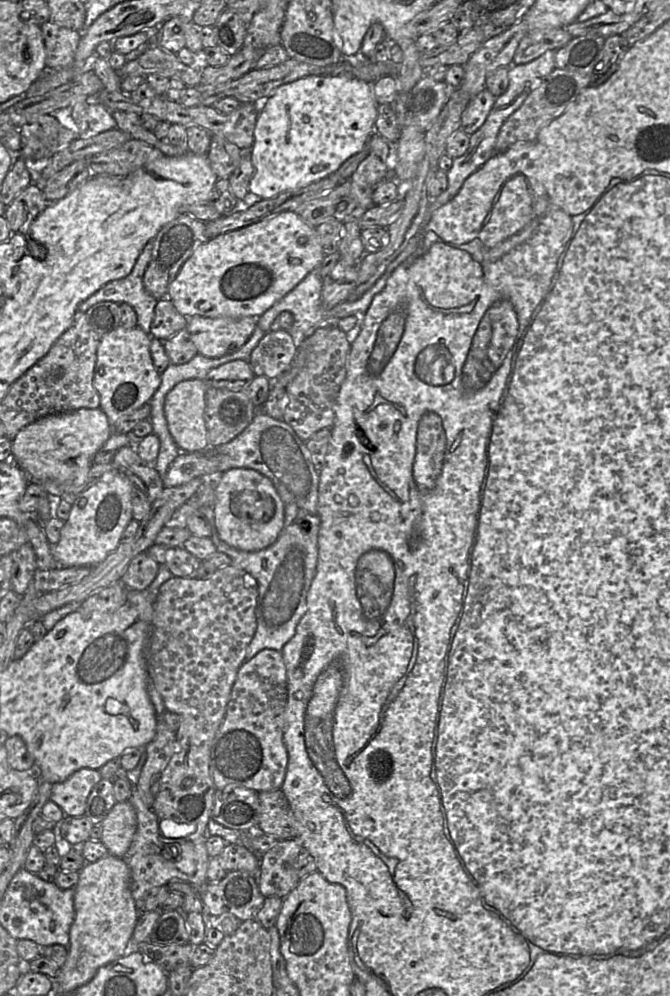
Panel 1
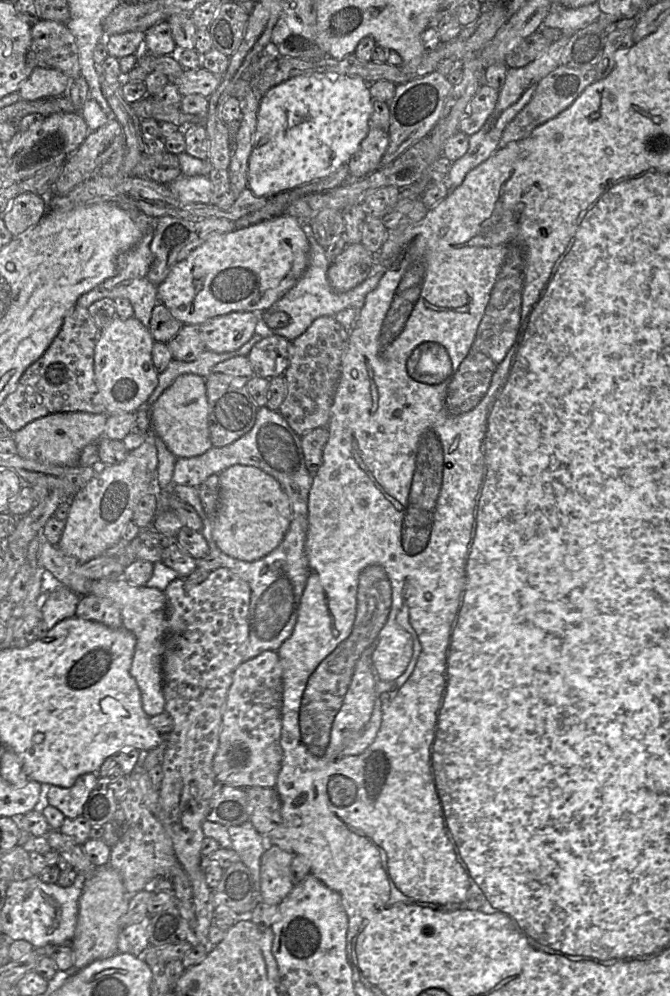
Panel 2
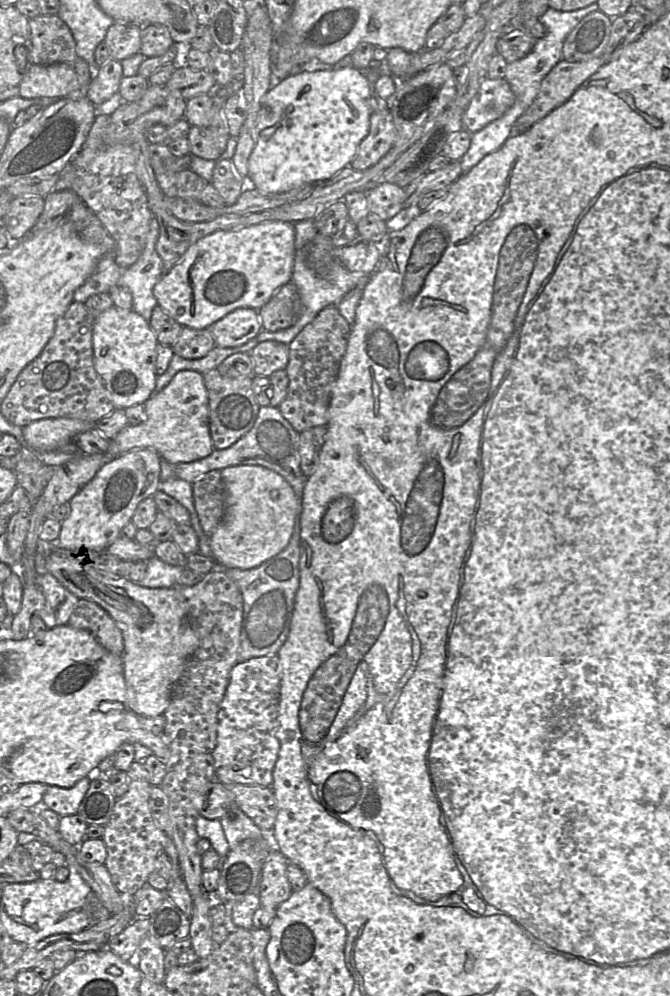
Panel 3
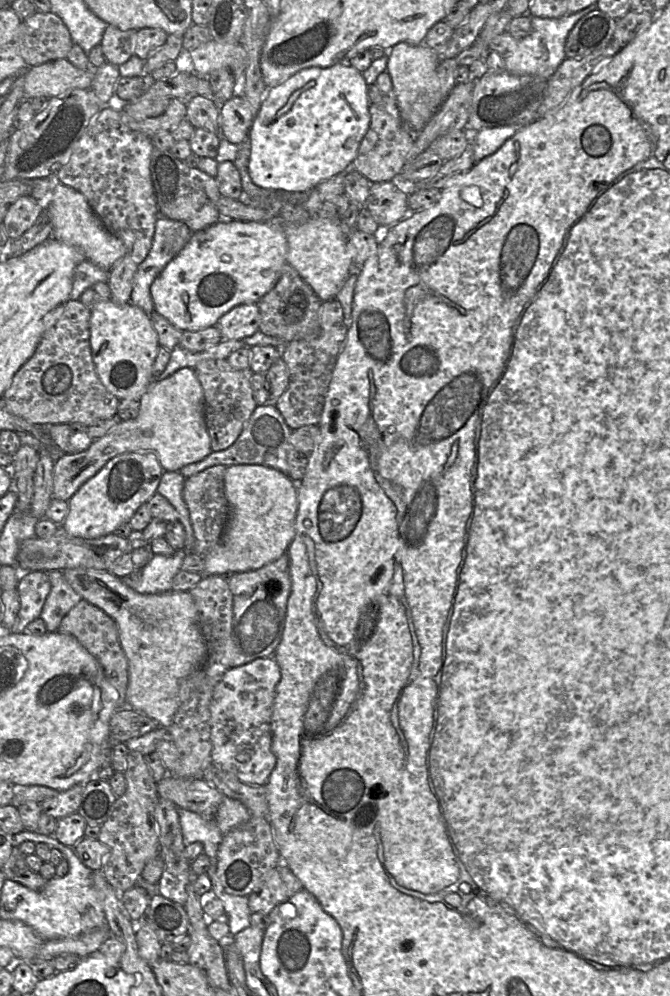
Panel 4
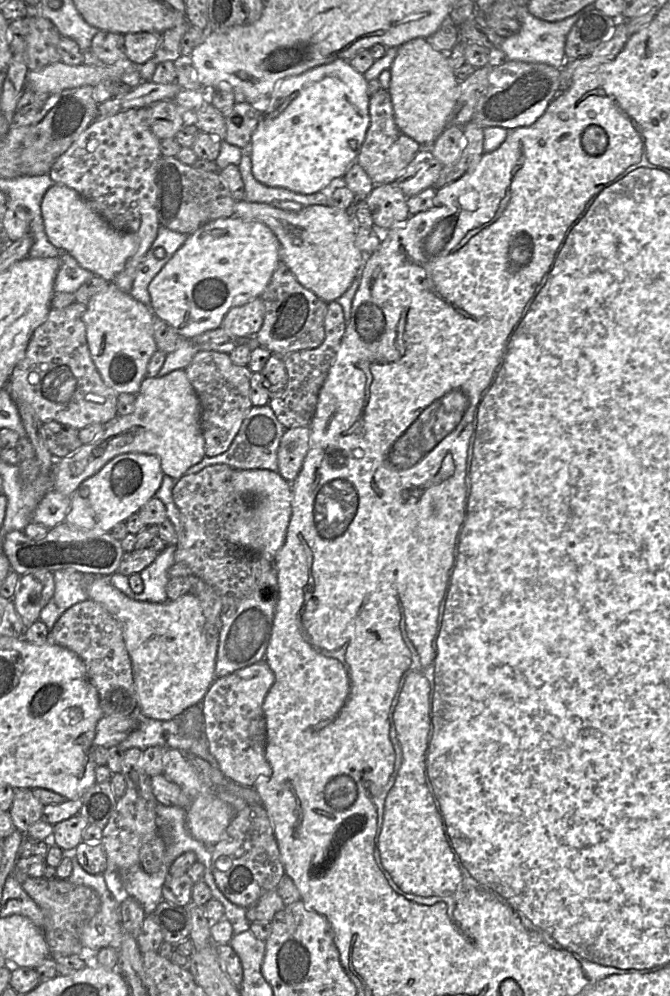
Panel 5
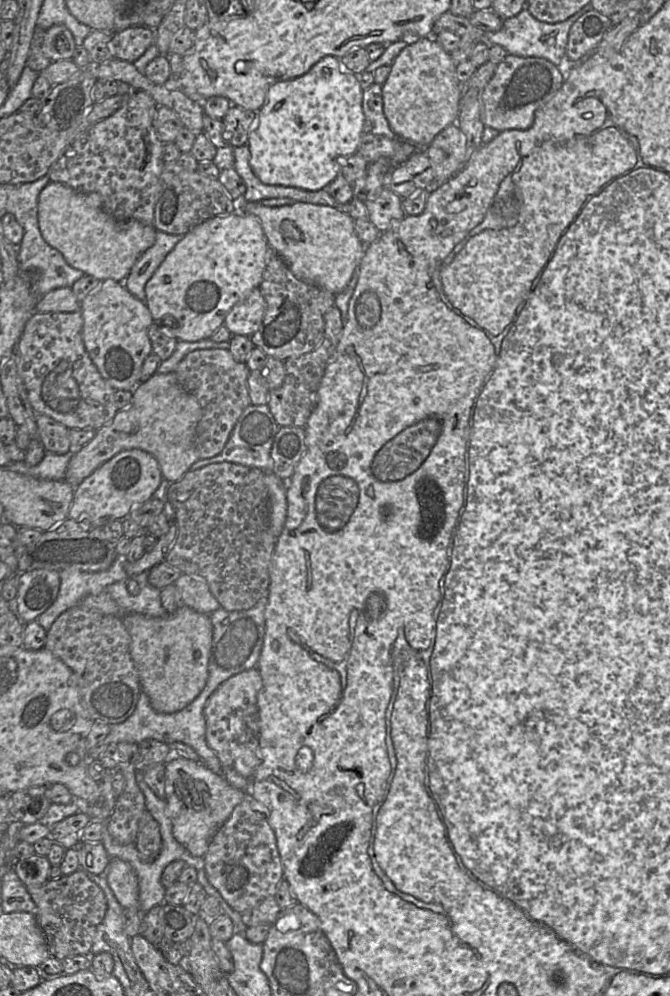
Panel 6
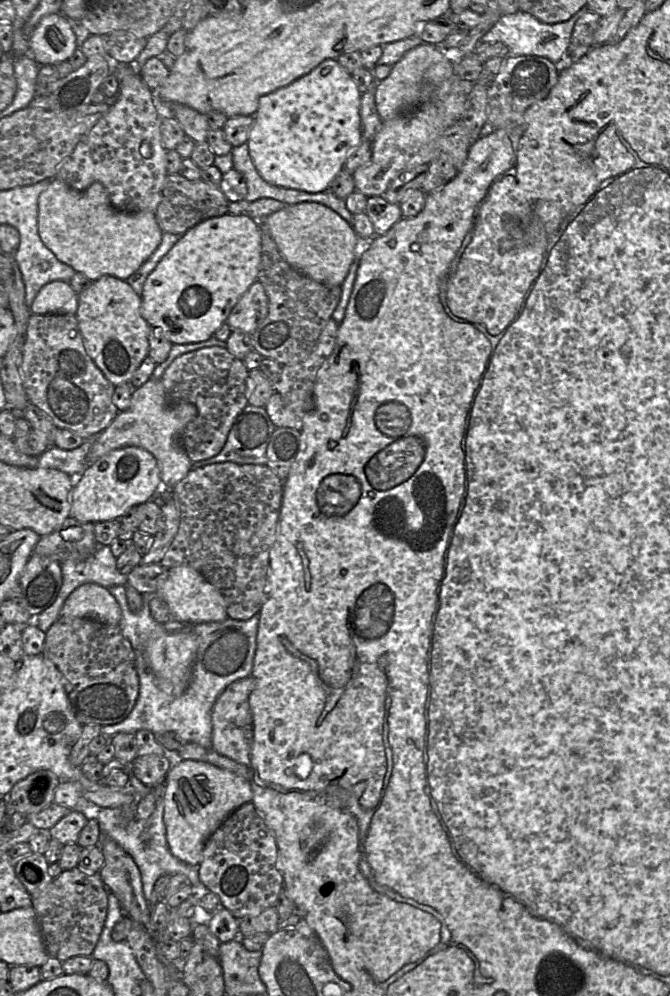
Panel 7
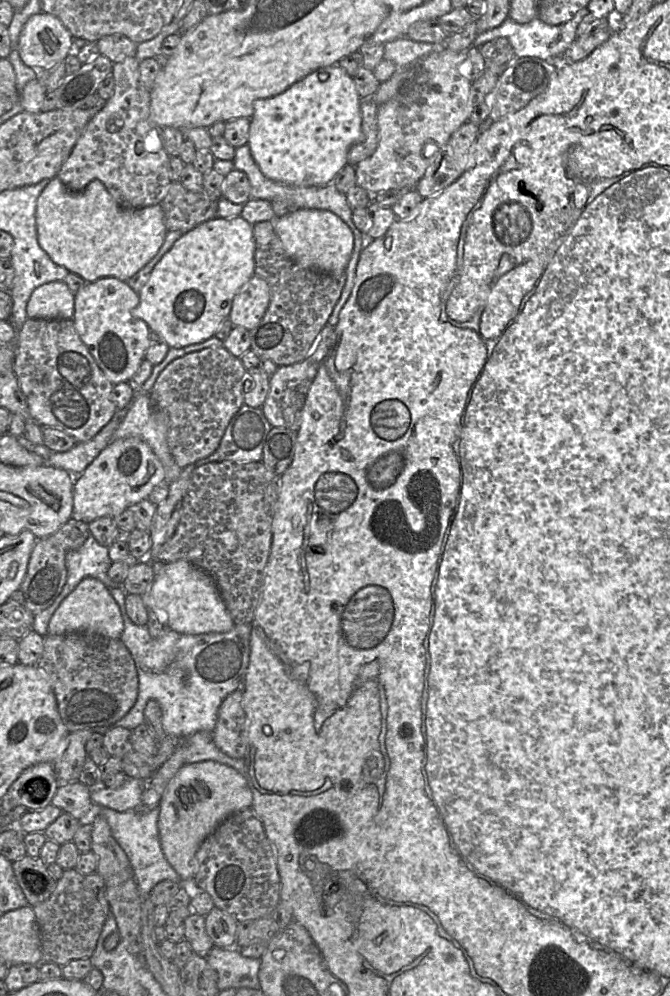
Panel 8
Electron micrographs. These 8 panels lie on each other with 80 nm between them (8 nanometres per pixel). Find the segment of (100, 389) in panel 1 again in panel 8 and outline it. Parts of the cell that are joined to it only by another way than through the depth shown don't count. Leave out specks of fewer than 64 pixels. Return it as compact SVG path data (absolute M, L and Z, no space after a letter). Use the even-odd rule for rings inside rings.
M104 277L87 282L75 293L72 317L77 333L104 375L112 384L127 382L139 369L149 346L150 328L132 315L139 295L126 281Z

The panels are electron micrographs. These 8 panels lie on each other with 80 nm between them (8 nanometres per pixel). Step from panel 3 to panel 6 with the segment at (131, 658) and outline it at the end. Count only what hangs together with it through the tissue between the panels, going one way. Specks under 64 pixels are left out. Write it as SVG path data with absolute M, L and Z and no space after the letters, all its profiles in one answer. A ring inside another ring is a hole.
M181 604L175 612L154 618L128 613L122 618L131 639L131 657L141 690L159 713L174 713L190 704L203 690L213 637L210 615Z

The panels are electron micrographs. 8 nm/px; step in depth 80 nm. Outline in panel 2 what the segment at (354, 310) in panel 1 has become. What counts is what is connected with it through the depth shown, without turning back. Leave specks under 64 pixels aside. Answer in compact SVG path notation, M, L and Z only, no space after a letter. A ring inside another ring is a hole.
M310 235L309 244L308 264L304 273L297 283L267 310L282 311L289 315L290 321L288 325L283 328L273 329L271 335L282 336L291 342L304 333L312 322L321 316L334 316L346 308L360 309L365 302L367 294L377 287L381 277L389 267L377 263L375 256L375 270L353 289L339 293L333 290L328 281L327 272L331 263L326 257L325 249Z

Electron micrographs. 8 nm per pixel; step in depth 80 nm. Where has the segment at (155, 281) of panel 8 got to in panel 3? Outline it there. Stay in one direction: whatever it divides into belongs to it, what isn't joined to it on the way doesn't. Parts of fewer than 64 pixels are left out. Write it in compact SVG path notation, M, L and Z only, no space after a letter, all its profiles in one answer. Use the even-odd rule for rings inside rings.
M264 221L258 224L244 227L239 230L218 230L215 231L192 244L180 260L162 277L153 287L153 294L157 300L157 304L167 313L170 317L176 320L183 327L193 329L208 328L210 325L224 317L229 312L242 307L254 308L259 310L266 304L274 293L284 284L291 281L293 267L295 260L295 229L294 225L288 221Z

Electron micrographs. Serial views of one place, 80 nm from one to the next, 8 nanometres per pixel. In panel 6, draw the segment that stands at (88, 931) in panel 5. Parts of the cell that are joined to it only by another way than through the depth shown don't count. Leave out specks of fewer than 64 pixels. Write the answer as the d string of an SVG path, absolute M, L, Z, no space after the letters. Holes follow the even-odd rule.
M86 872L86 874L90 880L102 889L107 904L104 919L98 925L93 939L91 954L93 957L102 952L107 952L114 956L118 955L121 970L124 976L129 979L126 967L120 957L120 953L123 953L125 956L126 950L131 949L129 938L123 932L123 907L119 904L113 891L108 886L105 877L94 875L90 872ZM109 945L112 948L109 948Z

